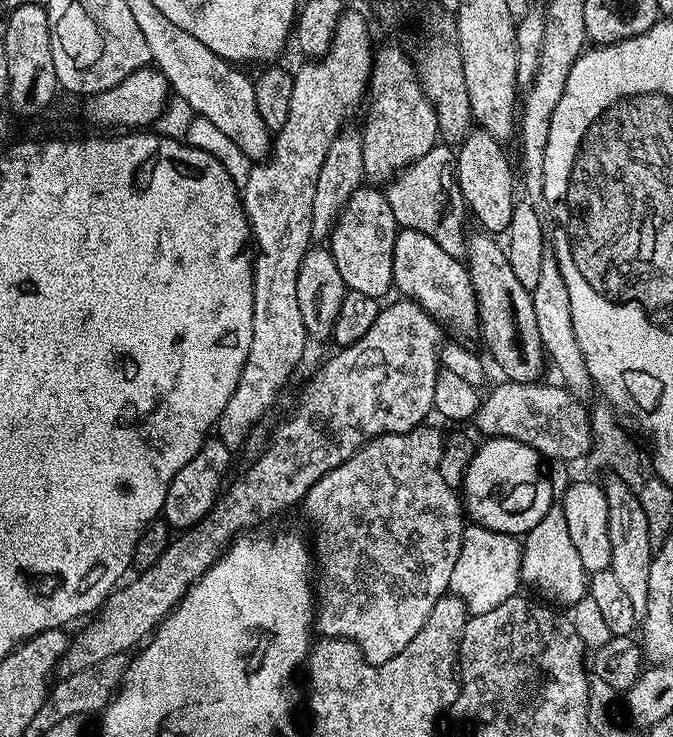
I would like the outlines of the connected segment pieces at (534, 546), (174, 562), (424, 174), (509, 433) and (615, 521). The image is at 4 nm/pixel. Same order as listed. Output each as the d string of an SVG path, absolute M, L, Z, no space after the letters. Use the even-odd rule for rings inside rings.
M553 503L538 525L525 533L521 551L521 581L525 587L528 585L540 594L539 597L543 601L554 606L571 608L587 595L588 573L582 566L582 560L574 547L574 542L571 541L563 503Z
M407 298L396 299L400 300L394 301L393 304L385 303L381 307L378 318L374 318L374 326L366 330L361 340L341 347L337 356L332 356L325 362L320 373L301 390L296 409L277 426L268 449L233 484L231 481L221 491L216 505L192 528L183 529L177 535L180 536L177 540L176 537L169 539L162 558L158 558L154 566L133 575L132 581L129 579L123 586L117 587L104 601L95 613L96 621L86 625L69 643L66 654L58 665L61 677L92 668L111 656L131 653L137 645L151 637L158 625L175 610L176 603L186 595L190 586L199 582L202 574L206 574L206 570L210 570L210 566L216 564L218 557L237 536L249 530L259 529L256 528L259 524L274 519L279 512L284 512L295 504L297 507L303 501L304 495L322 477L330 474L330 470L342 466L342 462L346 462L346 458L353 456L363 444L369 444L377 436L414 430L427 421L424 419L428 415L433 415L434 382L441 369L440 349L445 343L446 332L430 313L422 310L420 304L415 304Z
M437 143L436 147L422 154L422 158L401 168L387 181L383 194L390 202L390 210L394 210L397 225L413 228L434 238L434 242L438 242L446 254L460 258L466 252L466 205L454 171L456 155L447 143Z
M505 379L492 393L485 395L480 402L480 409L476 411L474 424L480 427L481 437L491 438L493 436L505 436L511 440L522 442L530 446L541 457L552 460L576 460L584 458L591 450L591 422L589 420L589 409L585 401L580 400L574 394L570 394L567 388L559 383L544 384L520 384L517 380Z
M616 475L608 476L608 484L603 485L608 507L608 529L610 530L610 567L618 578L624 592L634 602L637 617L646 614L648 587L650 586L650 562L653 550L650 546L649 527L646 513L642 510L637 493L627 487Z

